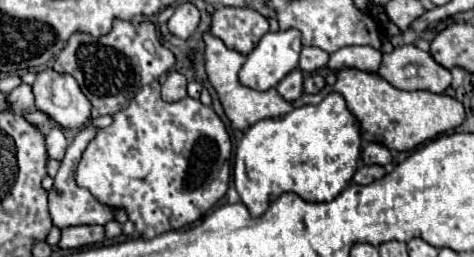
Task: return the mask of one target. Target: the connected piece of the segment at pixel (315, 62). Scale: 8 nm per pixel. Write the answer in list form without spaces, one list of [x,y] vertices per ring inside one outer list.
[[[302,48],[300,52],[300,70],[312,74],[312,72],[318,72],[322,68],[326,68],[328,64],[328,54],[320,48]]]

